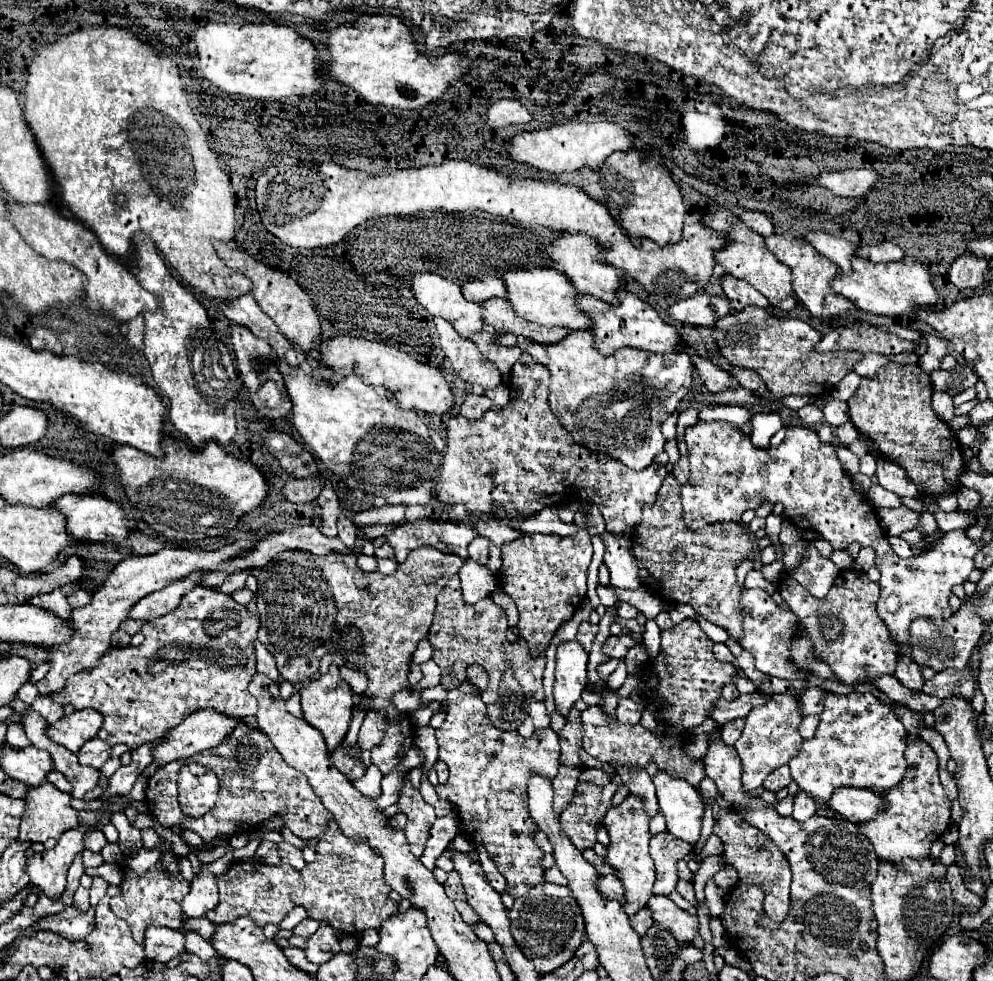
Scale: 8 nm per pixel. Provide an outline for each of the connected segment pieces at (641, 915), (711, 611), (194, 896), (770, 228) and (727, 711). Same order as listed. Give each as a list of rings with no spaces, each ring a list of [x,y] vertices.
[[[648,907],[640,909],[640,911],[630,919],[630,925],[634,927],[634,931],[636,931],[638,935],[642,935],[644,929],[648,929],[652,923],[654,923],[654,919],[652,919],[652,913],[650,913]]]
[[[668,475],[664,479],[656,501],[642,507],[642,523],[636,527],[632,537],[632,553],[636,557],[642,583],[654,589],[662,599],[672,603],[690,603],[700,617],[724,627],[732,639],[738,639],[742,635],[742,609],[738,601],[742,587],[736,585],[734,571],[742,559],[754,557],[754,545],[744,527],[738,523],[710,523],[696,531],[686,529],[686,525],[682,523],[680,485],[676,483],[674,475]]]
[[[214,861],[200,867],[198,875],[192,879],[190,893],[182,899],[182,911],[188,917],[204,917],[210,909],[218,905],[218,879],[226,873],[226,869],[228,865],[222,861]]]
[[[744,211],[744,213],[740,213],[740,219],[744,221],[746,227],[750,227],[752,231],[756,231],[756,233],[760,233],[764,237],[768,237],[770,233],[774,233],[774,225],[760,211]]]
[[[754,691],[754,693],[750,693],[750,695],[740,695],[740,697],[738,697],[736,701],[732,701],[732,703],[718,701],[718,709],[714,709],[714,713],[712,713],[710,717],[712,717],[718,725],[724,725],[724,723],[728,723],[728,721],[746,717],[754,707],[766,705],[770,699],[772,699],[772,695]]]

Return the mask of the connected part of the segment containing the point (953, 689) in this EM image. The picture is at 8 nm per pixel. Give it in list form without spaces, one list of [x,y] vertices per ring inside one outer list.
[[[944,669],[936,673],[932,679],[924,681],[922,691],[928,695],[936,695],[940,699],[948,699],[952,695],[972,699],[976,691],[976,677],[968,669],[964,669],[964,673],[954,673],[954,669]]]

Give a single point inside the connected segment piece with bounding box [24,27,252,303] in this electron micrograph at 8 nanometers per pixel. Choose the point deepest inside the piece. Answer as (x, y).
(122, 102)

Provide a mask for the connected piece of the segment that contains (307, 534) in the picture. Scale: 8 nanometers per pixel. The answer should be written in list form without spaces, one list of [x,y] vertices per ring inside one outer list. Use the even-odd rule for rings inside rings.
[[[312,525],[292,527],[292,529],[284,529],[284,531],[280,531],[280,533],[272,533],[272,535],[268,535],[268,537],[262,539],[262,541],[260,541],[260,543],[258,543],[248,555],[238,555],[238,557],[226,561],[226,565],[218,565],[216,571],[228,571],[228,573],[234,573],[234,571],[248,569],[248,567],[258,569],[258,567],[264,567],[264,565],[266,565],[270,559],[274,559],[278,553],[282,553],[282,551],[290,551],[290,549],[296,549],[296,551],[308,551],[308,553],[314,553],[314,555],[328,555],[328,553],[332,553],[332,551],[336,551],[336,553],[358,553],[366,543],[374,543],[374,539],[366,537],[364,533],[358,533],[354,545],[352,545],[352,547],[346,547],[338,537],[326,537],[326,535],[320,533],[320,529],[316,529],[316,527],[312,527]]]

